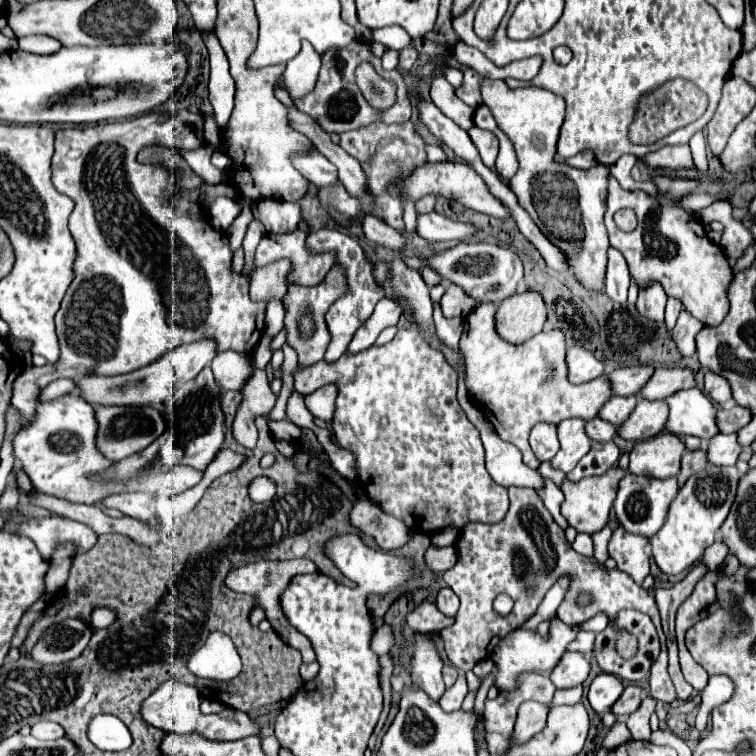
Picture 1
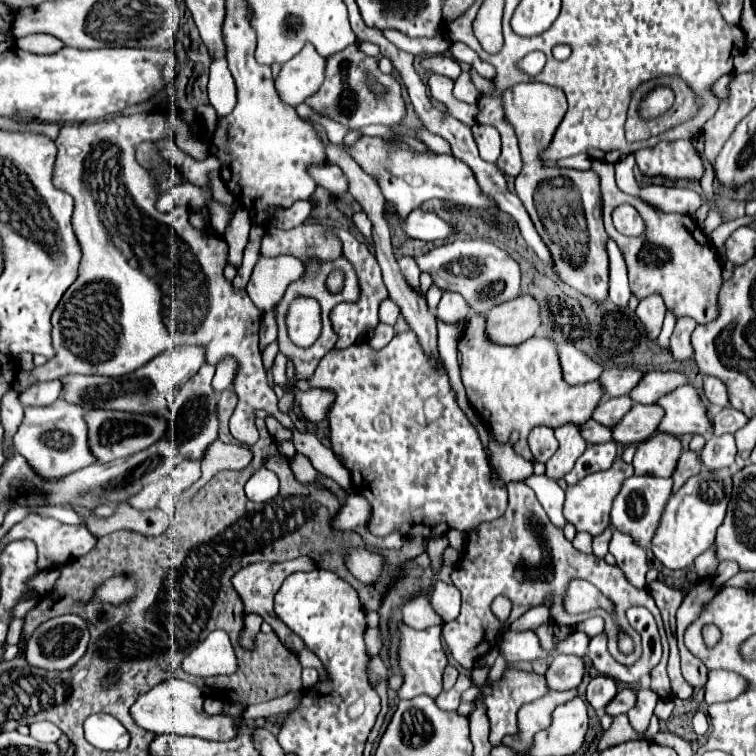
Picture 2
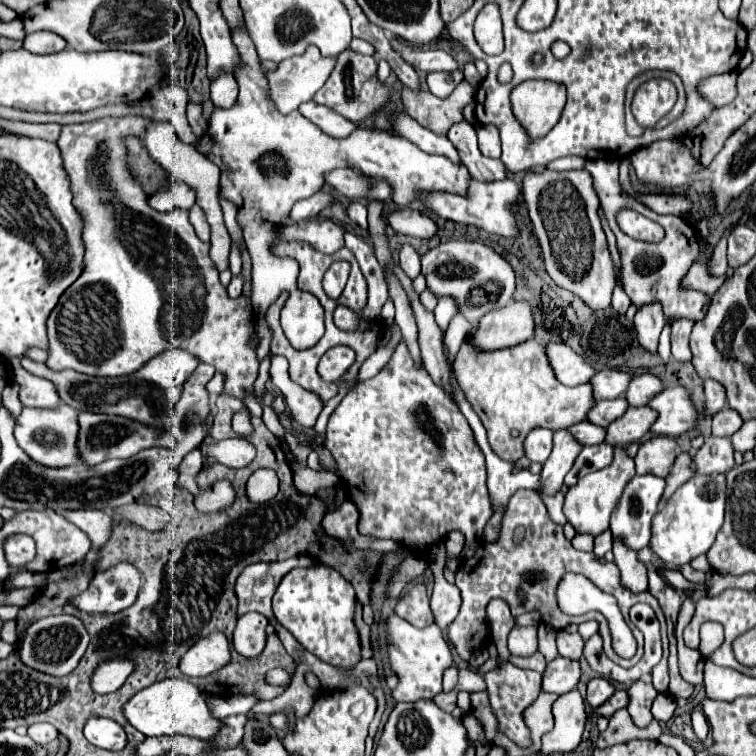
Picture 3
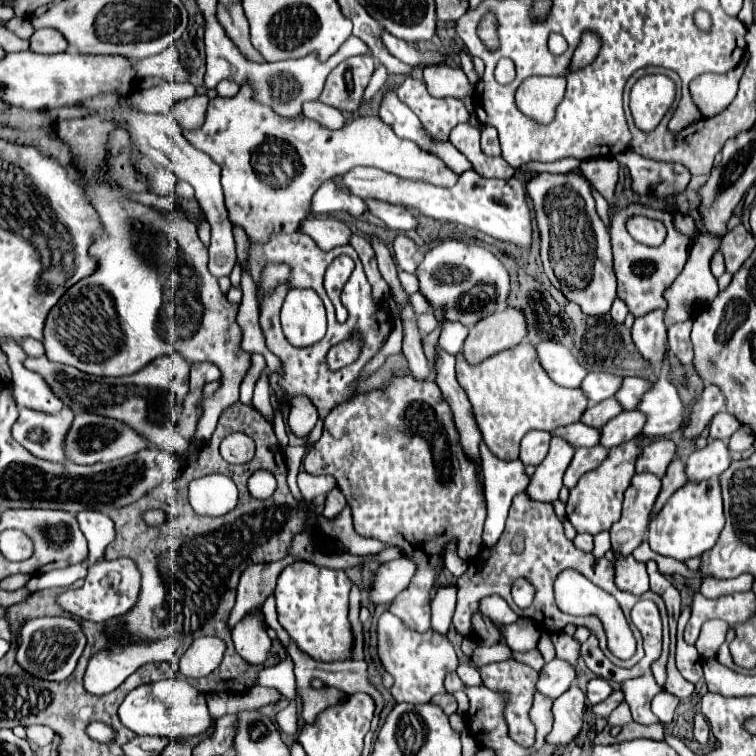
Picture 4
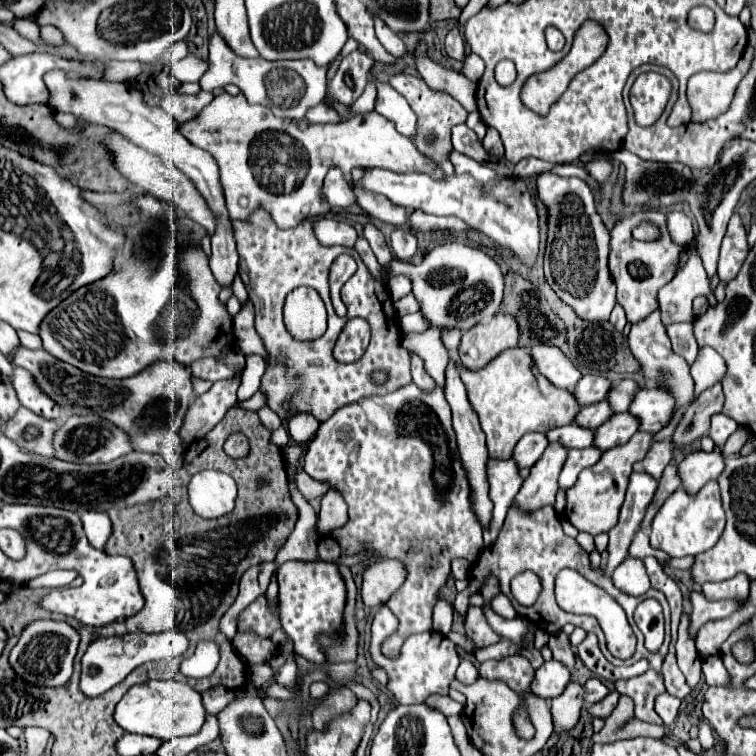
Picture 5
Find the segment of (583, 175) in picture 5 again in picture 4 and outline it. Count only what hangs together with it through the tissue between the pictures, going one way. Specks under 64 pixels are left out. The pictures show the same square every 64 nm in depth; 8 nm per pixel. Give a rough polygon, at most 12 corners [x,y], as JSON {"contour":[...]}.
{"contour":[[590,186],[596,202],[597,213],[609,229],[608,203]]}

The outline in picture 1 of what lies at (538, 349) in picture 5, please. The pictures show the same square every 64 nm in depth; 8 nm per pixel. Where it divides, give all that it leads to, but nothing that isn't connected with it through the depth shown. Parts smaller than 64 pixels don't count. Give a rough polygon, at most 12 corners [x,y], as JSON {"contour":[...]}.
{"contour":[[568,348],[568,378],[588,382],[604,364],[586,348]]}

